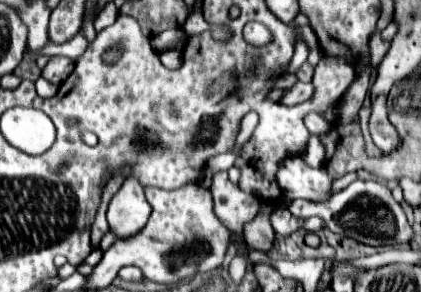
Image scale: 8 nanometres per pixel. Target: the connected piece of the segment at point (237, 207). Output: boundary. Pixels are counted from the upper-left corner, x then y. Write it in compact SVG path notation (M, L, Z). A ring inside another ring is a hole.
M226 171L214 175L210 193L214 197L216 217L232 233L242 233L244 225L250 223L260 213L260 201L252 195L238 191L238 187L228 181Z

